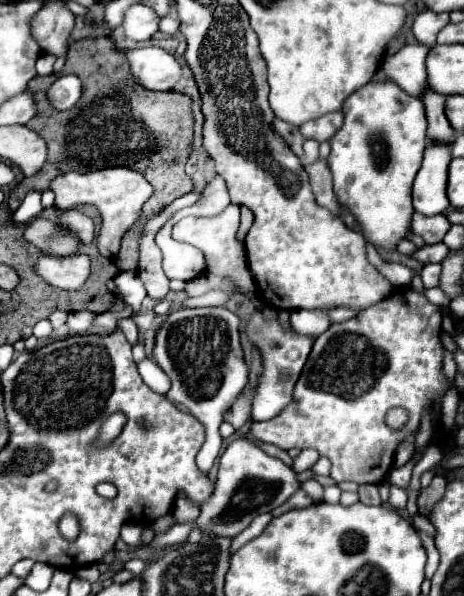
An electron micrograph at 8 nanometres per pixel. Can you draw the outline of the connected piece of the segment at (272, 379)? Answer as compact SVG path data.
M254 311L246 321L246 335L248 335L250 343L256 345L256 349L262 355L262 373L258 377L256 397L252 401L252 417L254 417L254 421L268 421L274 415L278 415L292 401L294 383L298 381L300 371L306 363L306 357L314 345L314 337L302 335L294 329L286 329L280 323L276 311L274 311L274 317L270 317L270 319L266 319L262 311Z

